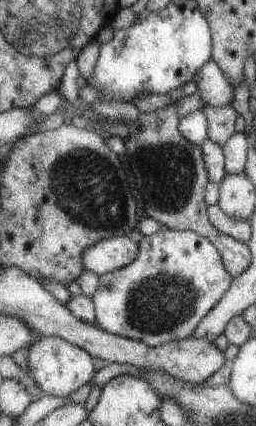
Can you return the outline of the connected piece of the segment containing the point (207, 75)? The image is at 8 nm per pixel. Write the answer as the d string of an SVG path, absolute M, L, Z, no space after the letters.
M210 60L202 66L197 87L205 106L222 108L222 106L230 104L234 98L234 88L214 60Z

